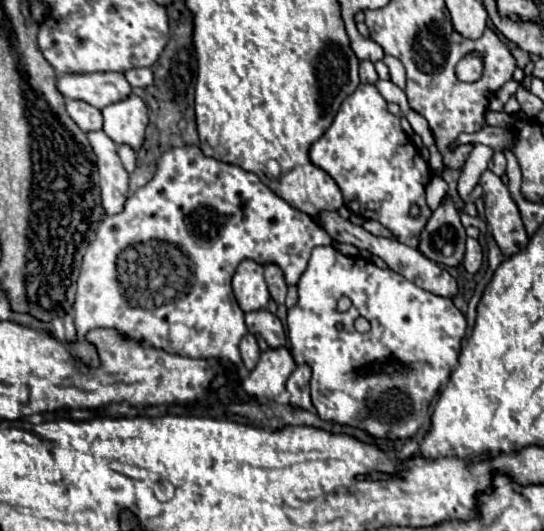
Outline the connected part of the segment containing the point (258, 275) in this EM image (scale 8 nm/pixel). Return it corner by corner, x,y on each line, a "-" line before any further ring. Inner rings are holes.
242,260
234,278
232,288
236,300
244,312
260,310
268,304
270,294
264,282
264,268
254,260

